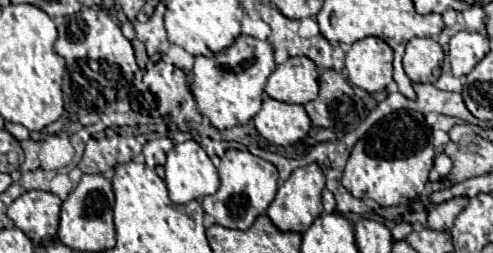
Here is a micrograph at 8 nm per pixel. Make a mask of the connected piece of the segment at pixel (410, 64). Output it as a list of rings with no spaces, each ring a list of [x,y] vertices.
[[[413,38],[407,42],[403,68],[413,82],[431,82],[433,68],[439,68],[441,62],[443,50],[433,38]]]

